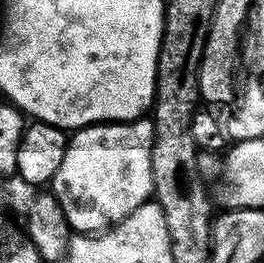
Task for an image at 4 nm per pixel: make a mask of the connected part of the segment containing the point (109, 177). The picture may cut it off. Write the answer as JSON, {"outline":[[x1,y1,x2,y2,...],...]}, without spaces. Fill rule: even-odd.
{"outline":[[151,121,102,122,82,126,67,139,62,164,50,181,50,192,62,204,76,234,110,230,153,197]]}

